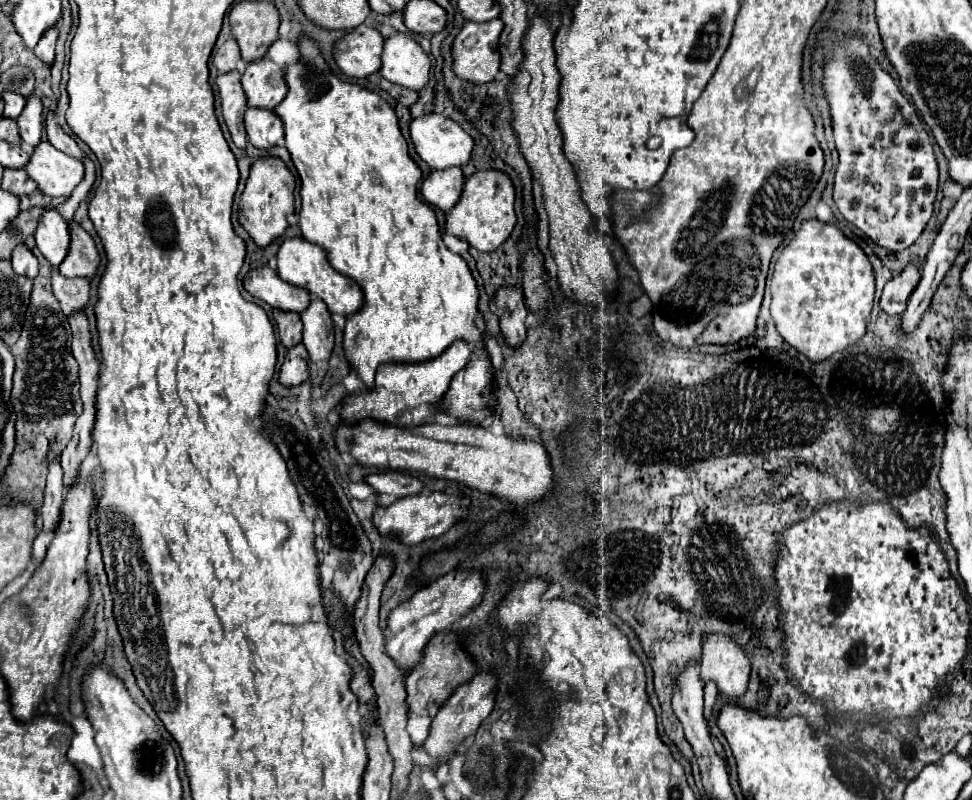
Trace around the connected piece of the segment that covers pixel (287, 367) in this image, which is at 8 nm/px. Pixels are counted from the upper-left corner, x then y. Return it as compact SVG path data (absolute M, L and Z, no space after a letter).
M304 344L294 346L292 350L288 350L286 360L282 364L280 370L280 382L284 386L298 386L302 382L308 380L310 376L310 360L308 360L308 352L304 348Z

